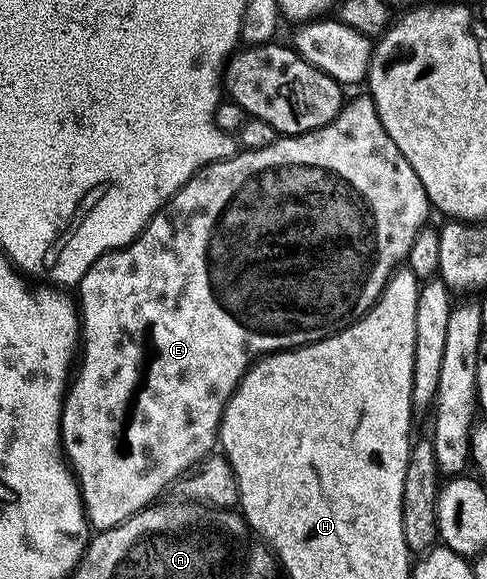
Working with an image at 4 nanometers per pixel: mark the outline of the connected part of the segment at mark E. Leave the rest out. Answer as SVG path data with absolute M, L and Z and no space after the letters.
M363 96L356 97L353 101L351 98L343 106L338 116L321 129L300 136L281 136L274 143L270 143L270 147L246 149L237 152L234 157L227 157L224 161L213 161L206 168L200 169L148 220L147 227L131 243L125 245L123 249L112 249L109 253L102 254L90 267L90 271L86 271L86 275L80 280L78 312L80 315L80 345L82 348L78 353L78 364L75 366L70 388L64 394L64 410L60 416L60 444L64 446L64 456L72 472L76 474L80 497L84 501L84 515L88 518L88 524L93 530L113 529L116 525L121 525L126 519L133 517L139 509L148 508L159 498L156 496L168 484L169 488L173 482L183 477L195 465L200 464L209 453L217 448L220 420L224 414L226 403L232 398L232 392L238 387L238 383L244 378L244 374L248 372L249 365L257 360L258 355L278 353L282 349L297 349L299 345L309 345L315 341L320 341L323 337L332 337L340 329L354 324L359 317L370 311L372 304L379 301L382 291L388 286L388 280L391 279L392 274L407 262L408 252L410 247L414 247L414 239L418 235L418 231L429 224L430 202L426 191L422 187L422 179L418 179L418 175L414 175L414 167L410 167L410 163L406 163L402 151L398 151L398 147L394 147L394 139L390 139L390 135L386 135L386 127L382 127L382 123L378 119L378 111L374 107L371 96Z

